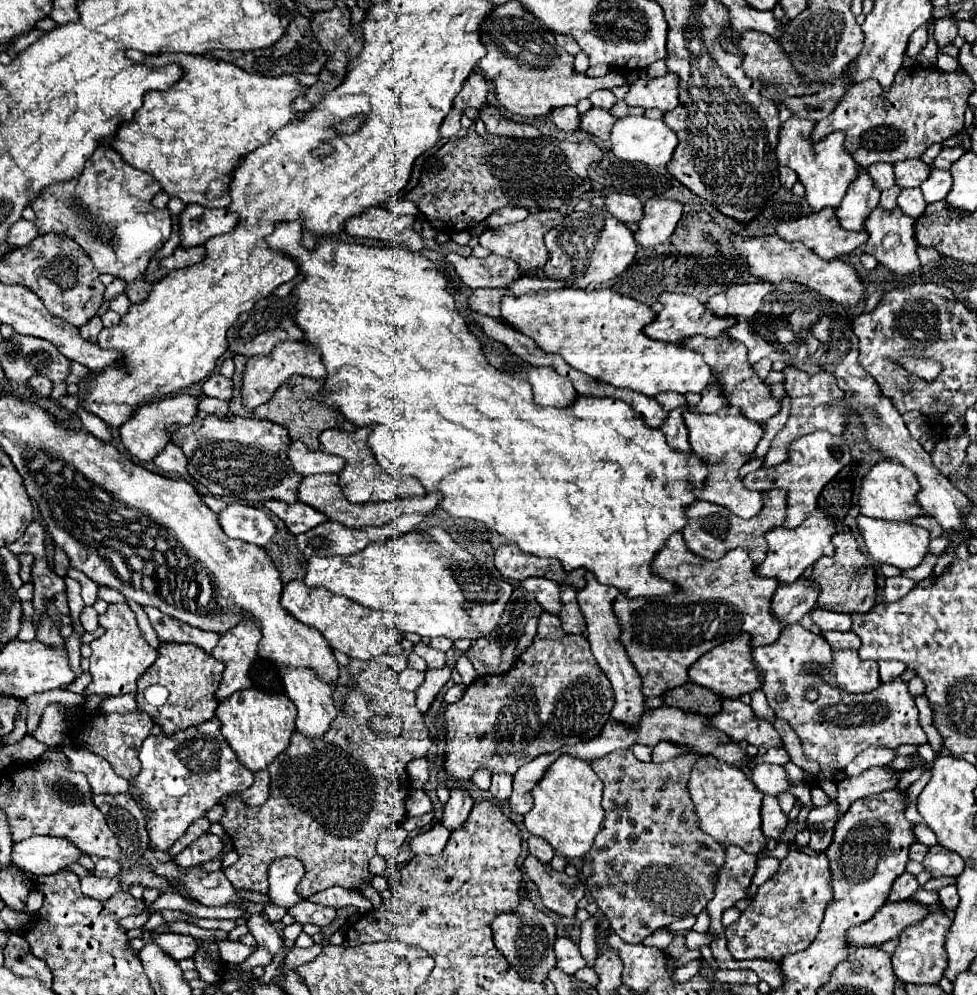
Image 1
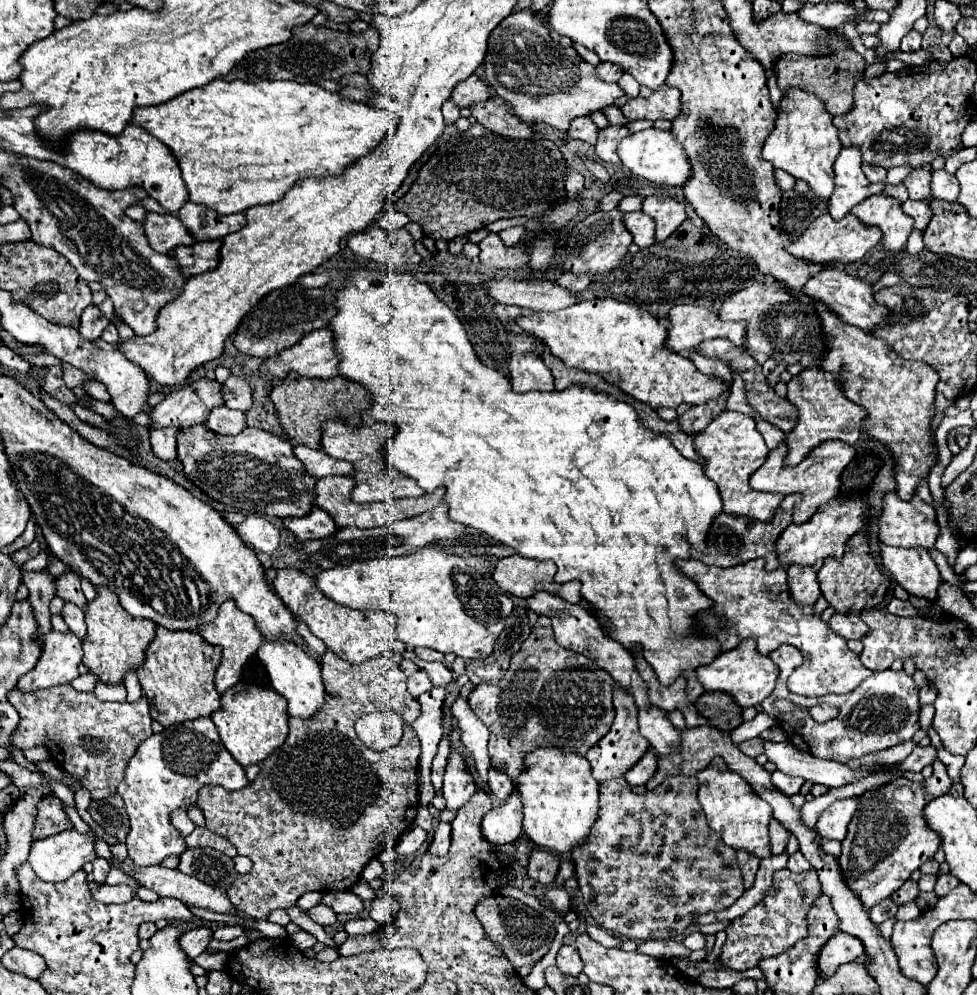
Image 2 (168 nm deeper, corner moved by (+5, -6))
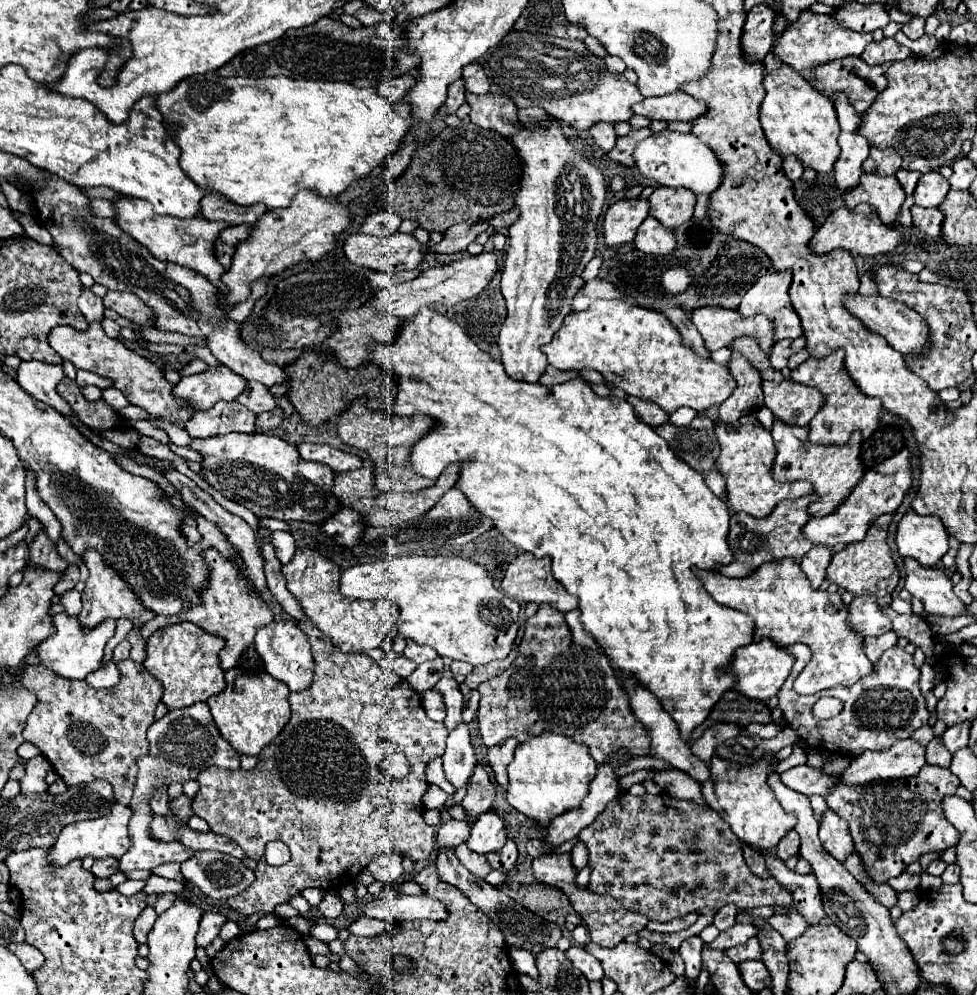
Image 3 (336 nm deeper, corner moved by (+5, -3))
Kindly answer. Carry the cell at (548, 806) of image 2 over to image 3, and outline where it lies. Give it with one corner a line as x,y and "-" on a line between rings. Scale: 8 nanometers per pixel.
540,733
518,743
514,759
508,765
508,803
522,815
546,825
552,817
574,809
588,795
588,785
596,777
598,765
590,757
588,747
556,733

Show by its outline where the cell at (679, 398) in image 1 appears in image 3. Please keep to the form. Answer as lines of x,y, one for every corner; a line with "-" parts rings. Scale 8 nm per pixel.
628,397
628,401
632,403
634,407
634,413
636,417
640,417
640,421
644,421
646,425
650,427
658,427
662,423
668,421
668,413
664,413
664,409
660,409
656,403
650,403
650,401
644,401
644,399
636,399
636,397

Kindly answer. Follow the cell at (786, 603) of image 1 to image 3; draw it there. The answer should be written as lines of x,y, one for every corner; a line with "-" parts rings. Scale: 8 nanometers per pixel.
814,545
802,559
800,567
806,573
808,581
812,583
814,589
818,589
826,577
826,567
830,565
836,549
825,545

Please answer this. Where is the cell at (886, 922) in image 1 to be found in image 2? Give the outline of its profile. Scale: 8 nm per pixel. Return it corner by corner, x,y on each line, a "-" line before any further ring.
836,932
822,948
820,956
818,956
818,968
820,968
820,976
828,978
836,972
836,968
844,962
854,962
856,958
860,958
862,954
866,954
866,948
862,944
862,940
846,934
846,932

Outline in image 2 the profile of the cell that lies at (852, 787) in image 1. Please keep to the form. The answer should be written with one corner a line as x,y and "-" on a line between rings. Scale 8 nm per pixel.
846,798
846,800
834,802
834,804
832,804
828,810
824,810
822,816
818,818
816,830
818,830
824,838
844,840
848,822
852,820
852,816
854,816
854,812
856,812
856,808
858,808
858,800
860,800
860,798

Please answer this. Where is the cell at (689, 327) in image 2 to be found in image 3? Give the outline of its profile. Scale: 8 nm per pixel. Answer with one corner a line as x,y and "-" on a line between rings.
702,307
692,313
692,323
700,331
708,351
730,347
736,337
744,335
756,337
762,351
772,351
774,325
762,313
754,317
742,317
738,311
722,307

